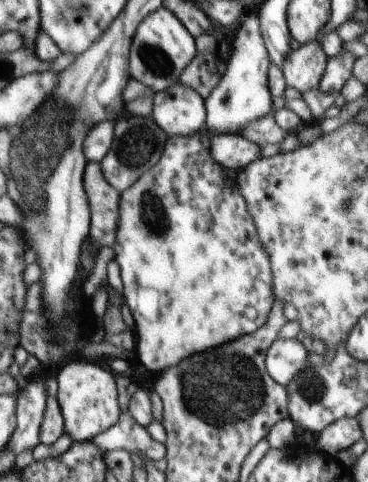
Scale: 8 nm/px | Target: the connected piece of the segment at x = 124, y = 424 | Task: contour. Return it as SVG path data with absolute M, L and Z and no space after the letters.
M122 412L119 421L112 428L96 435L89 442L96 445L100 452L113 450L138 452L153 461L164 459L167 455L165 445L155 441L128 412Z

